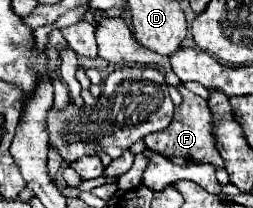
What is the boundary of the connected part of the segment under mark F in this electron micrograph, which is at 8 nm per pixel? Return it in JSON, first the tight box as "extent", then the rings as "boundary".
{"extent":[144,85,222,165],"boundary":[[[178,85],[178,91],[182,95],[182,103],[174,111],[172,123],[164,131],[156,131],[144,139],[150,151],[156,151],[158,155],[164,155],[166,159],[172,159],[174,163],[212,163],[212,165],[222,165],[222,157],[218,149],[214,149],[214,137],[210,129],[210,109],[208,103],[190,93],[184,85]]]}

